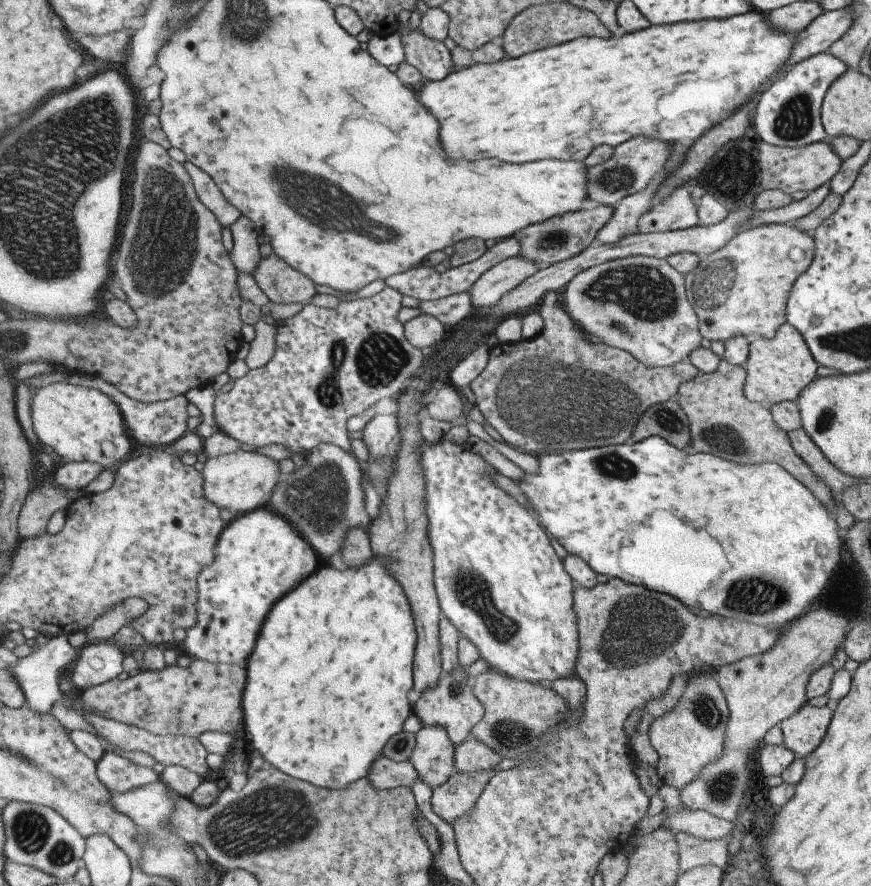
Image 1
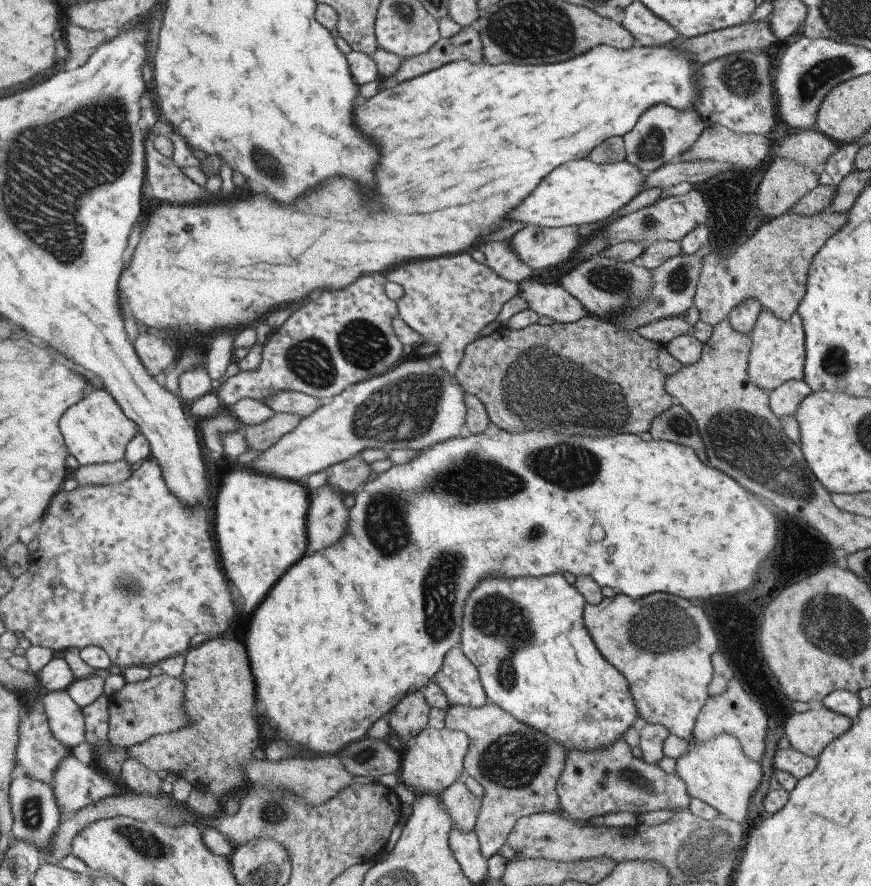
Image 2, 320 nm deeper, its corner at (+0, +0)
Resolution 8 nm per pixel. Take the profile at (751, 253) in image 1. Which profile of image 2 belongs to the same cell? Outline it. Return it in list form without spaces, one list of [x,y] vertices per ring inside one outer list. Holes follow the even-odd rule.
[[[823,210],[810,217],[785,213],[767,219],[751,238],[747,236],[737,246],[717,246],[711,242],[709,226],[705,220],[711,252],[702,258],[698,274],[694,298],[698,318],[713,326],[727,318],[733,308],[745,299],[757,299],[763,310],[771,311],[781,320],[787,320],[796,312],[797,305],[806,294],[806,278],[813,256],[846,223],[846,214],[831,210]]]

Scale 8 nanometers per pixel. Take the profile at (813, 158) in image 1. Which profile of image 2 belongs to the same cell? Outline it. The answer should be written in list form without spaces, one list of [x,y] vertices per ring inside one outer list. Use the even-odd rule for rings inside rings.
[[[785,159],[773,160],[756,188],[756,207],[771,220],[789,213],[790,208],[815,188],[818,175],[809,167]]]

